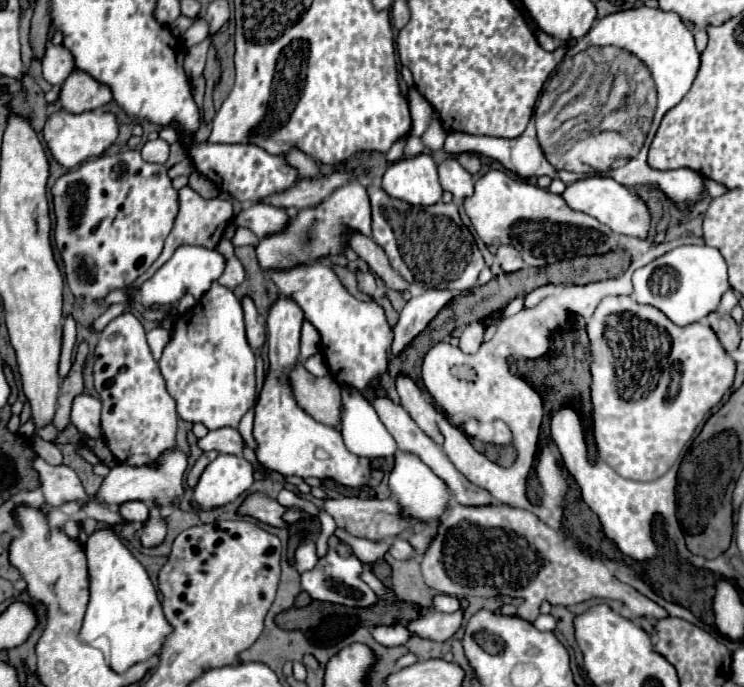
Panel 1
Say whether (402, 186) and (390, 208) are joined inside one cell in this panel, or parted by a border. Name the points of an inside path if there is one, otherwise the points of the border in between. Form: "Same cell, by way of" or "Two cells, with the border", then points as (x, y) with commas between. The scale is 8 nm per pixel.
Two cells, with the border (381, 184), (387, 195), (406, 201), (414, 206), (429, 206), (441, 201)

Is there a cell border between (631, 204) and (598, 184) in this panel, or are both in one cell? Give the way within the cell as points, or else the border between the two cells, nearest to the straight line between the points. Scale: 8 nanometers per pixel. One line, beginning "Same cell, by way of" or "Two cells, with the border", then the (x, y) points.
Same cell, by way of (615, 192)

